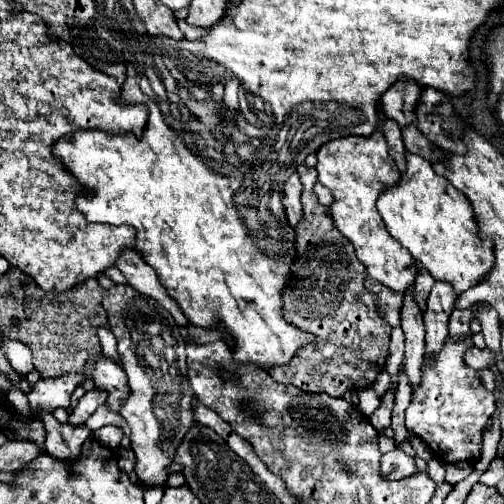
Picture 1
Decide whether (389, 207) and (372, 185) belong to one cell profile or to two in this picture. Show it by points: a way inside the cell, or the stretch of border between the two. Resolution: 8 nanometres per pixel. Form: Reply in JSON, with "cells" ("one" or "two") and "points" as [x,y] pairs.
{"cells":"two","points":[[401,173],[400,183],[382,192],[377,201],[377,209],[380,211],[381,219],[383,219],[389,235],[406,248],[417,262]]}

